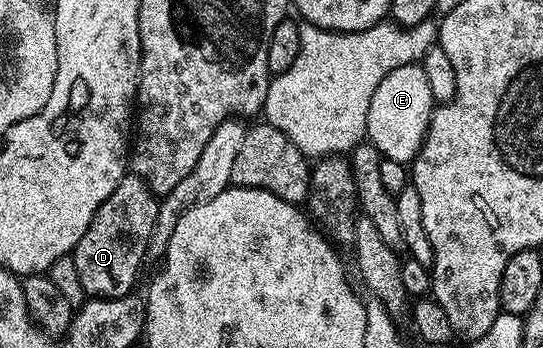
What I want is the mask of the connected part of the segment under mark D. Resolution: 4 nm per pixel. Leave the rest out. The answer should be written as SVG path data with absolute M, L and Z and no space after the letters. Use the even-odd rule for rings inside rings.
M130 172L124 174L123 179L113 188L109 200L97 208L89 228L85 228L85 236L75 246L73 259L75 258L75 276L79 280L79 286L91 298L124 298L136 288L135 281L139 278L139 269L143 261L148 261L147 249L153 236L153 228L157 224L160 199L148 188L145 180Z

